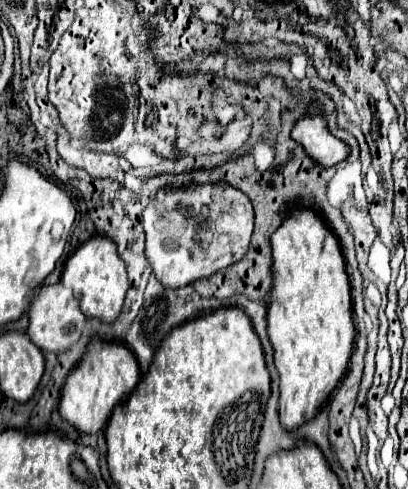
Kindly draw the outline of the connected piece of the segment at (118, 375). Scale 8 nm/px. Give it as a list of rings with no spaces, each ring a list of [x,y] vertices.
[[[93,339],[91,347],[87,347],[87,353],[75,365],[75,371],[71,371],[71,375],[63,385],[59,413],[69,425],[79,429],[81,433],[97,433],[105,427],[113,407],[125,395],[129,395],[137,387],[137,383],[139,383],[139,363],[135,355],[123,345]]]

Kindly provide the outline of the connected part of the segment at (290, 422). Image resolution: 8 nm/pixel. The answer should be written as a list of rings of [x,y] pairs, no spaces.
[[[307,209],[293,211],[271,235],[271,245],[273,245],[273,289],[271,289],[271,303],[267,309],[267,333],[275,347],[275,365],[281,377],[281,399],[279,399],[281,425],[287,431],[295,431],[321,411],[325,401],[331,397],[333,389],[347,375],[355,343],[351,285],[337,237],[313,211]]]

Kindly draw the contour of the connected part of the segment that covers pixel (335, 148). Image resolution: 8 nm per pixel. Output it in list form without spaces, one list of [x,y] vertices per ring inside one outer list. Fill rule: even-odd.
[[[315,105],[311,107],[309,117],[301,117],[295,123],[291,135],[305,147],[305,153],[315,157],[323,167],[337,165],[349,155],[349,147],[329,133],[325,119],[319,115]]]

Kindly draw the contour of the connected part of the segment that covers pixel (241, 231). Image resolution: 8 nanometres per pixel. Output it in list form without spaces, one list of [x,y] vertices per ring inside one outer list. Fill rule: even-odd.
[[[209,183],[203,187],[187,189],[163,189],[143,211],[143,227],[147,235],[145,257],[153,267],[153,273],[165,287],[183,287],[191,281],[211,277],[213,273],[237,263],[249,249],[253,233],[253,207],[247,195],[229,183]]]

